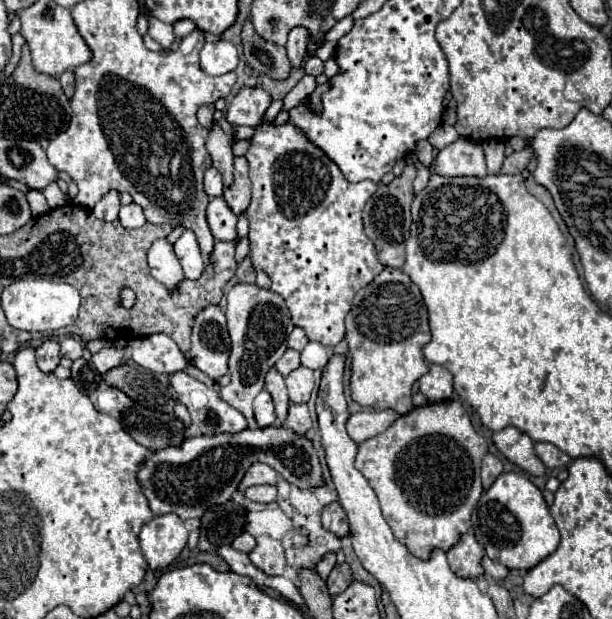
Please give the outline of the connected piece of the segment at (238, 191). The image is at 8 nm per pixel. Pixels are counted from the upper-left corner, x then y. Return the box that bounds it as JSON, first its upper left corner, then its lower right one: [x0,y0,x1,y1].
[223,158,251,216]

